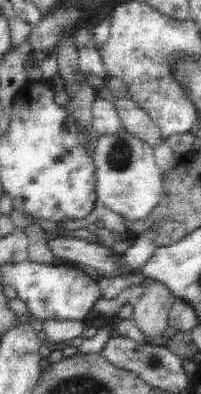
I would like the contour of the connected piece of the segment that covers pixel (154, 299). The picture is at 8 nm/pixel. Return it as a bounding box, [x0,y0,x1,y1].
[132,282,175,339]

